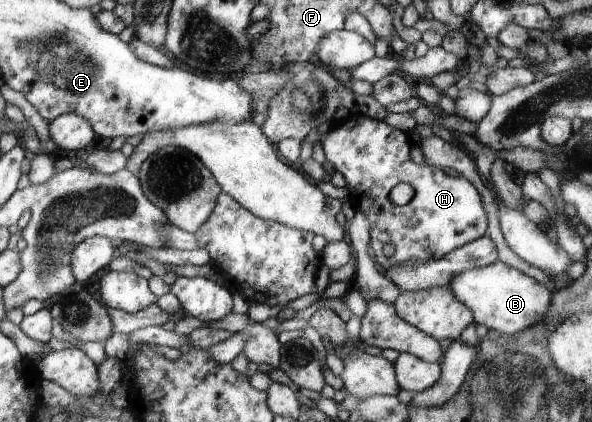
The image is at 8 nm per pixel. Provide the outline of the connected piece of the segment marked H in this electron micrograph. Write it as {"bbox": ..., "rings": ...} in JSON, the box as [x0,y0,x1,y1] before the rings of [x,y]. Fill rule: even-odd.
{"bbox":[321,114,488,272],"rings":[[[349,114],[338,121],[334,128],[330,128],[321,142],[325,160],[328,160],[347,182],[348,200],[354,206],[354,210],[361,210],[368,217],[369,250],[375,262],[384,272],[411,261],[424,264],[431,260],[438,260],[448,255],[449,252],[456,251],[458,247],[488,234],[486,212],[482,207],[476,187],[461,174],[447,176],[441,168],[412,162],[410,149],[415,144],[410,139],[410,133],[402,132],[401,129],[389,125],[385,120],[377,121],[364,115]],[[400,182],[410,184],[415,190],[415,195],[408,204],[403,206],[396,205],[390,199],[390,190]],[[386,244],[394,246],[394,254],[389,258],[382,253],[382,248]]]}

